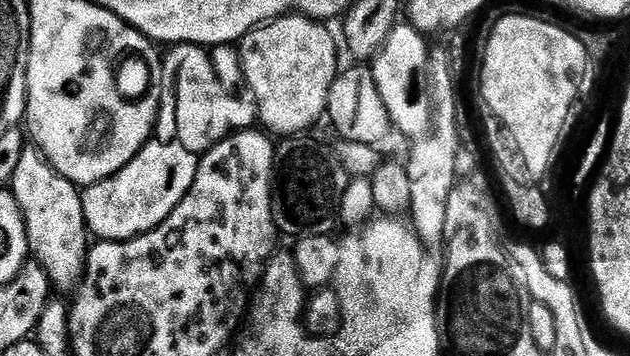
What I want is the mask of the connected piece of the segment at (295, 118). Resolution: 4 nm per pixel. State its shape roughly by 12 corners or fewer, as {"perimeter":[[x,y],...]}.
{"perimeter":[[285,16],[239,43],[244,81],[273,135],[328,113],[336,42]]}

